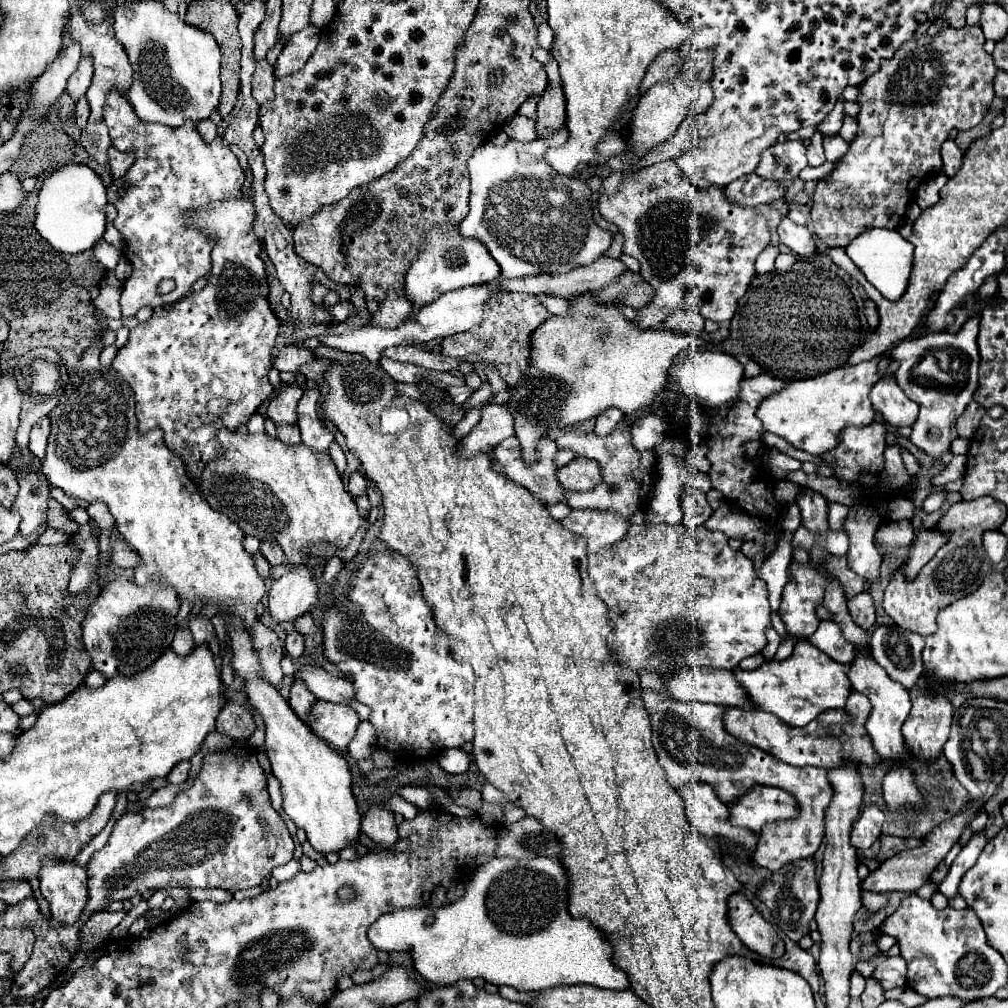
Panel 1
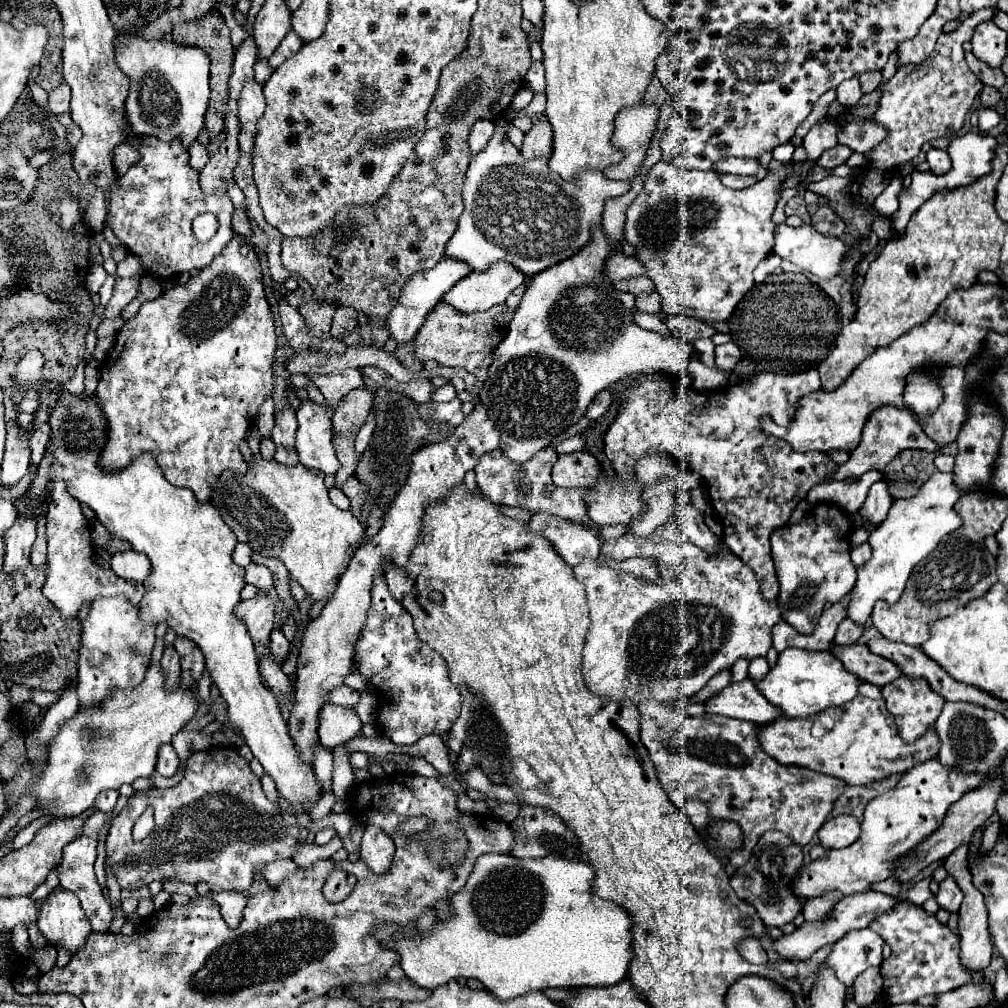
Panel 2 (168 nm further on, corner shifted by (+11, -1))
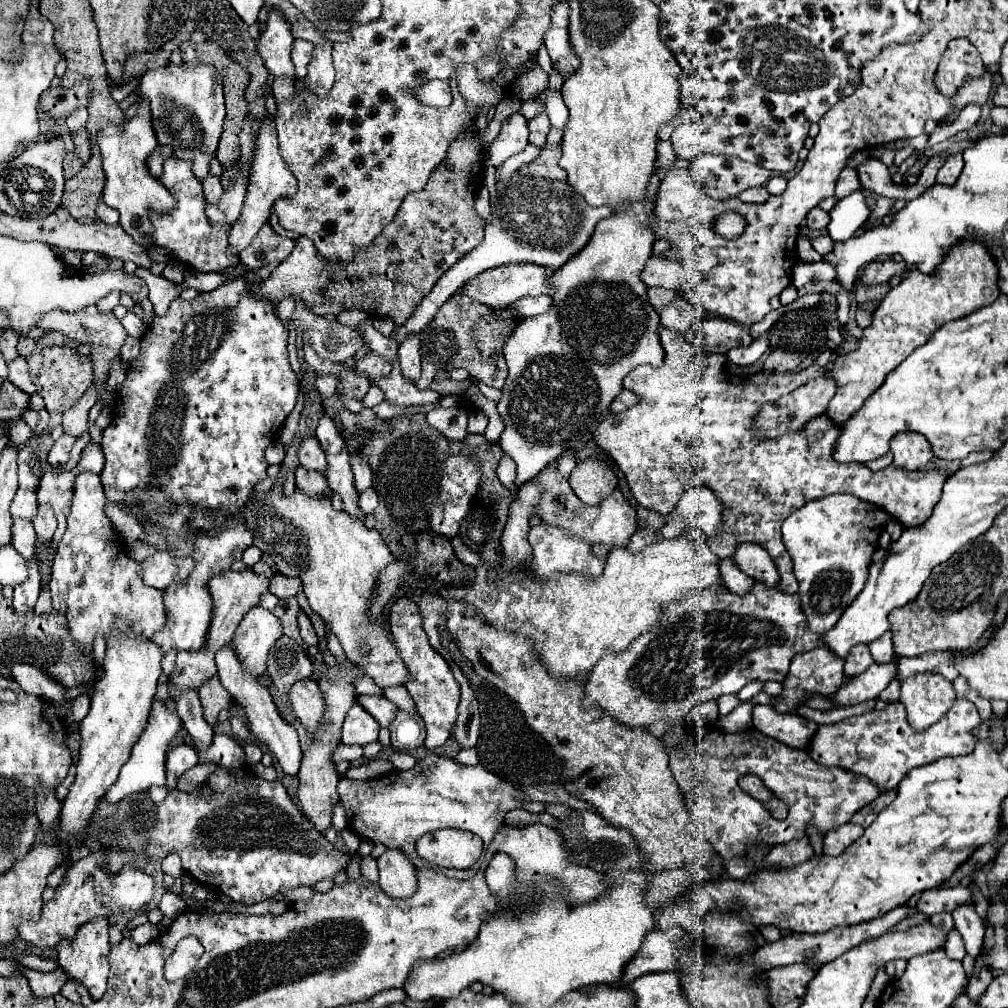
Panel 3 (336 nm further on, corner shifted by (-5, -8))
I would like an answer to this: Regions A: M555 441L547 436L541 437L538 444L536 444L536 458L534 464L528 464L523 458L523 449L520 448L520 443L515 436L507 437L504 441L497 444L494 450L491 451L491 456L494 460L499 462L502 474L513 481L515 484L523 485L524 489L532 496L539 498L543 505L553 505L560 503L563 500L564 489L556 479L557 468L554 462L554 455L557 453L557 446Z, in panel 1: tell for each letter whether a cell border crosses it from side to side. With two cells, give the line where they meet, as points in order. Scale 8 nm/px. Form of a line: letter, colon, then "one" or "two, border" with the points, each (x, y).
A: one

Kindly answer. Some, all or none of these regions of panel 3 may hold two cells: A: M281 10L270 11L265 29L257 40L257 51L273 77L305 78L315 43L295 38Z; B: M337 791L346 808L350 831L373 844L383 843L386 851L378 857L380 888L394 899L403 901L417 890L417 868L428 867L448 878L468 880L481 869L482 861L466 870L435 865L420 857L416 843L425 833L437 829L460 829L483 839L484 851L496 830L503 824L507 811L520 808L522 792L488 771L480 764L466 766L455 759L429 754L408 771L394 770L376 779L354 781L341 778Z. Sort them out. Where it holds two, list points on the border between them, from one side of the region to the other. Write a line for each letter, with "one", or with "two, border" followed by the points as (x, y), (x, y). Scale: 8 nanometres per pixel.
A: two, border (295, 38), (290, 49), (290, 60), (294, 67), (295, 77)
B: two, border (387, 848), (399, 848), (416, 868)

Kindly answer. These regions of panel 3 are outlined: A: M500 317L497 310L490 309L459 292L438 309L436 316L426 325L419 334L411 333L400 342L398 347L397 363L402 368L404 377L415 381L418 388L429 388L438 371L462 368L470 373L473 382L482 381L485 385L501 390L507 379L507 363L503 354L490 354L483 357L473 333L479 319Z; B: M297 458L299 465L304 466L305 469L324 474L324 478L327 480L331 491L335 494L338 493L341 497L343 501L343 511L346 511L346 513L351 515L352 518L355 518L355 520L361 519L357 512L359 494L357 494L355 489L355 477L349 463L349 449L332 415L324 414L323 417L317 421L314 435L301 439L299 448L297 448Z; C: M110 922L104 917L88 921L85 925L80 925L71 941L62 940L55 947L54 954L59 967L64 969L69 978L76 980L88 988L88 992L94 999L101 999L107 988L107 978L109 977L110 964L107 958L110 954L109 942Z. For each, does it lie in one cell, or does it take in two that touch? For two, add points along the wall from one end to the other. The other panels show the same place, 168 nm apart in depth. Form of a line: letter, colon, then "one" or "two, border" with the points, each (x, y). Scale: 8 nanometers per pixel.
A: two, border (419, 334), (420, 375), (415, 382)
B: two, border (314, 434), (323, 450), (326, 461), (323, 473)
C: one

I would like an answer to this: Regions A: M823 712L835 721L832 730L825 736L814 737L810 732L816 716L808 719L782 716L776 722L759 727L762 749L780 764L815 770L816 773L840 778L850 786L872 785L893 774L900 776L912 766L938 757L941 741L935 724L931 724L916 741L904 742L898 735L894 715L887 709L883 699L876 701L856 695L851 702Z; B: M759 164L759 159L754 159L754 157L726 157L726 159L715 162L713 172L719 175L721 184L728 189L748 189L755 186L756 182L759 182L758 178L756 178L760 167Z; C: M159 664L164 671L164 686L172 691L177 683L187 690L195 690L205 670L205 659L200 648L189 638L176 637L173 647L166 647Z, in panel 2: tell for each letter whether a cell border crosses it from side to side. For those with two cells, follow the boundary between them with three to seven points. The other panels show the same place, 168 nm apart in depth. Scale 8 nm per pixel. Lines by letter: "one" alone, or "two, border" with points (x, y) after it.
A: one
B: two, border (719, 175), (721, 173), (731, 173), (755, 176)
C: two, border (172, 647), (179, 656), (180, 681)

